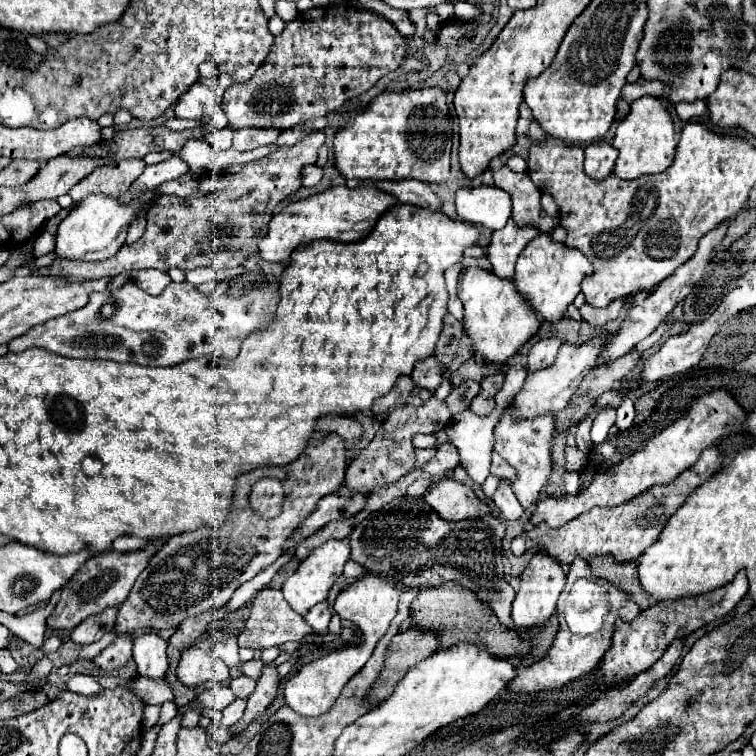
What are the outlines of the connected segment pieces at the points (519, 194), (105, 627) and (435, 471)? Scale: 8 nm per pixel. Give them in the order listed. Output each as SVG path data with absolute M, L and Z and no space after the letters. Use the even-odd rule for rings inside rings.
M507 166L493 172L495 186L505 190L511 196L513 218L515 222L533 222L541 232L551 232L555 228L555 220L547 216L541 208L541 190L527 178L527 174L517 174Z
M109 608L103 614L87 618L87 622L83 622L79 628L75 628L71 632L71 642L79 644L79 646L87 646L87 644L97 642L103 634L113 630L115 616L117 616L117 608Z
M445 442L437 446L437 454L421 470L433 478L441 478L445 472L453 470L455 466L459 466L459 454L455 446L451 446L451 442Z

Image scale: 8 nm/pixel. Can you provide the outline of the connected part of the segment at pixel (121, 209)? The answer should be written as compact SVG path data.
M149 190L145 194L139 194L131 198L129 204L121 204L117 198L103 198L97 194L87 196L79 206L71 210L71 214L61 222L57 236L55 236L55 248L53 252L57 258L65 260L83 260L83 262L103 262L117 254L117 250L125 244L127 226L131 224L131 218L135 218L135 212L141 206L141 200L153 202L157 198L155 190Z

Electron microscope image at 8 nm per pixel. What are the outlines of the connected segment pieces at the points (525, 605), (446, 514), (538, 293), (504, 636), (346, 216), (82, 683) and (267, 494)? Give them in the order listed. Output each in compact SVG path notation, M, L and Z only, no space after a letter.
M543 552L535 554L531 558L531 564L527 566L527 570L521 574L519 586L521 588L513 600L513 612L511 612L515 626L523 628L523 630L545 626L557 610L557 600L559 600L559 594L563 592L563 586L565 586L565 574L563 574L561 566L555 560L551 560L551 556L547 556Z
M443 478L433 484L423 500L447 522L493 514L493 510L483 504L469 486L459 484L453 478Z
M539 234L539 238L533 238L519 254L513 280L517 292L531 304L533 312L541 320L555 324L565 316L567 306L575 300L575 296L581 290L579 288L581 280L587 278L589 274L591 274L591 262L587 262L583 254L579 254L577 250L567 250L559 242L553 242L549 234Z
M445 582L443 586L423 588L411 604L411 624L429 630L437 636L437 650L445 650L455 644L481 644L493 656L519 656L527 654L531 644L523 642L517 632L499 626L497 618L489 614L487 606L475 598L473 592L465 592L455 582Z
M375 186L329 188L325 192L309 196L305 200L293 202L293 204L285 206L283 212L273 216L271 224L269 224L269 234L265 238L261 238L261 242L259 242L259 256L265 258L267 262L287 264L289 256L299 246L307 246L313 240L335 240L335 242L363 240L373 230L377 220L395 204L399 204L399 200L395 196L383 194L383 190L379 190Z
M75 674L75 676L71 676L71 680L69 680L69 690L75 692L75 694L81 694L81 696L89 696L89 698L93 698L93 696L97 696L97 694L103 692L103 688L101 688L101 684L97 682L97 678L85 676L85 674Z
M273 478L259 480L253 486L253 492L251 492L251 504L253 504L253 510L261 518L279 516L279 510L281 510L281 504L283 504L283 486L281 486L281 482L273 480Z

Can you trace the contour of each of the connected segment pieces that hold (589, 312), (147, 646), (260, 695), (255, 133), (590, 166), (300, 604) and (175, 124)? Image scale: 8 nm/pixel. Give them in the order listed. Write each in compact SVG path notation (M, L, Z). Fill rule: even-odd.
M625 300L623 302L611 302L611 306L605 306L605 308L593 308L593 306L585 304L579 312L581 312L583 320L589 322L591 326L605 326L607 322L619 318L623 306L625 306Z
M145 632L133 642L133 660L137 664L137 674L145 678L163 678L167 672L167 642L155 632Z
M267 666L263 670L261 678L257 680L257 688L247 700L247 706L241 720L231 726L231 734L239 734L247 724L251 724L257 716L261 716L265 712L265 708L275 700L277 684L279 684L277 668L275 666Z
M235 130L235 150L255 150L259 146L273 144L281 130Z
M599 142L585 148L585 174L593 180L605 180L615 166L615 148L611 144Z
M327 540L325 544L321 544L319 548L311 550L311 554L299 564L299 570L289 576L281 588L285 600L289 602L289 606L305 616L315 604L323 602L333 586L333 582L343 574L343 566L345 562L349 560L349 546L347 546L347 540Z
M171 118L167 120L167 128L169 130L187 130L187 128L195 128L201 120L179 120L179 118Z

